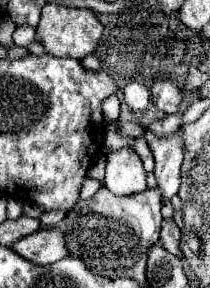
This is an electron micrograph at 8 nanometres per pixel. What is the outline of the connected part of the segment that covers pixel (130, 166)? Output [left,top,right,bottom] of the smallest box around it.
[105,148,147,196]

